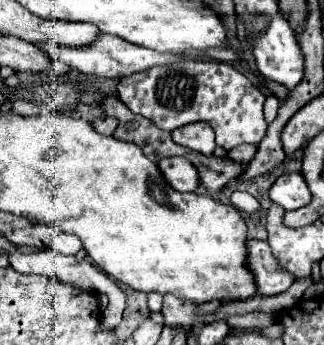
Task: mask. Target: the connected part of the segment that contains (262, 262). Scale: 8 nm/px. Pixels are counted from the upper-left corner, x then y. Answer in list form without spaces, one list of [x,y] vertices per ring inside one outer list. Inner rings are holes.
[[[249,241],[249,267],[255,275],[259,295],[279,295],[295,283],[295,277],[279,265],[267,241]]]

